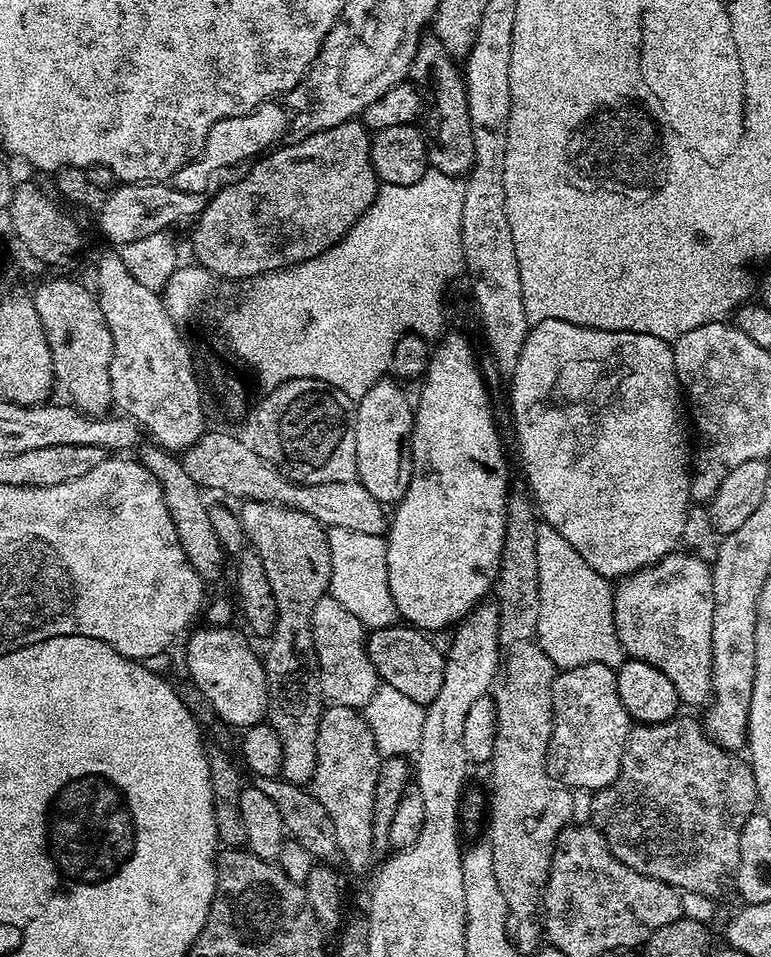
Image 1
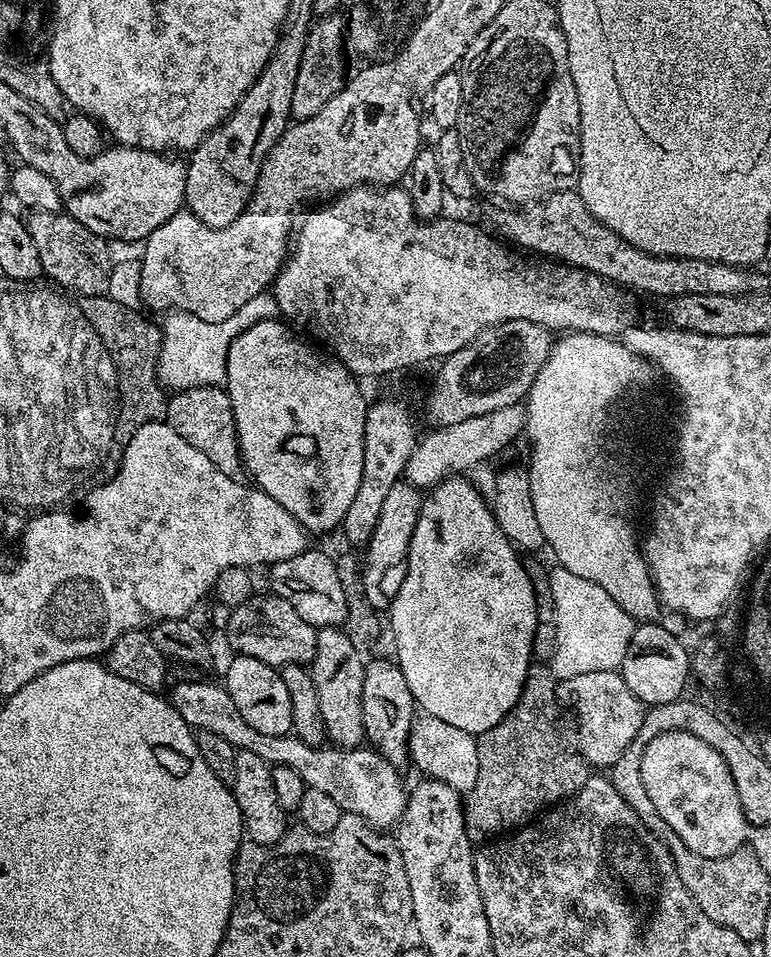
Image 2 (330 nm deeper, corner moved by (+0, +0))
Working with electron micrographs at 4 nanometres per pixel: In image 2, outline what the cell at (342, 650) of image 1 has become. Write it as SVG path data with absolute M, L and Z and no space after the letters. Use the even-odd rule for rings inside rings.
M275 594L268 596L253 595L242 606L231 609L229 624L226 629L228 640L232 643L232 652L258 658L258 662L266 662L277 670L286 664L311 665L316 657L317 629L302 622L301 616L294 611L288 600Z

